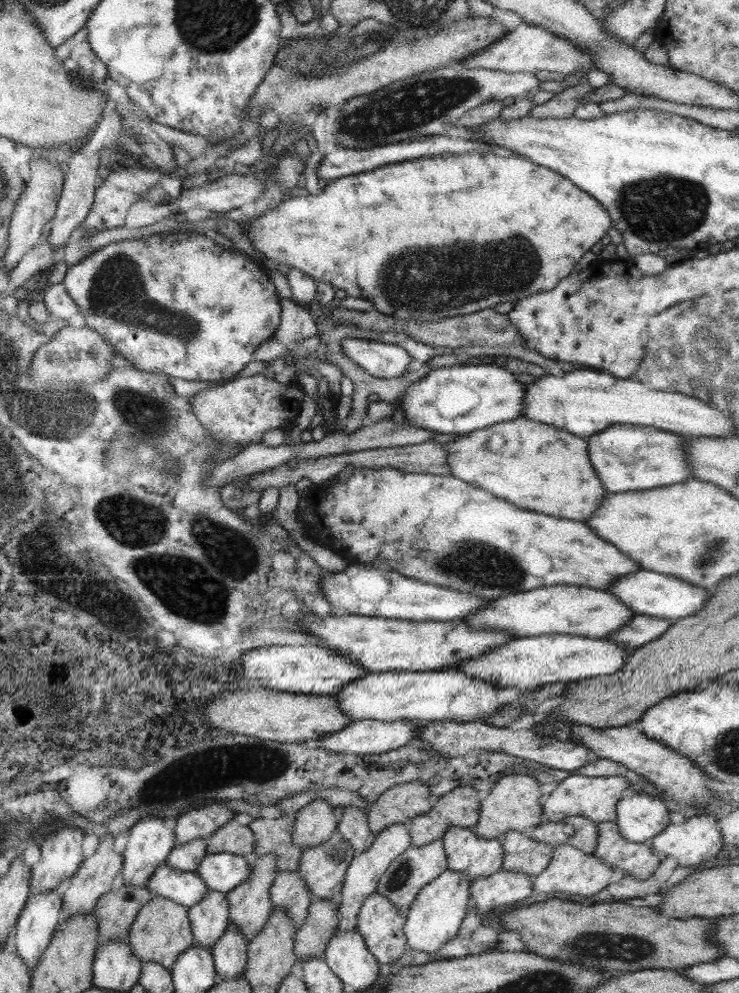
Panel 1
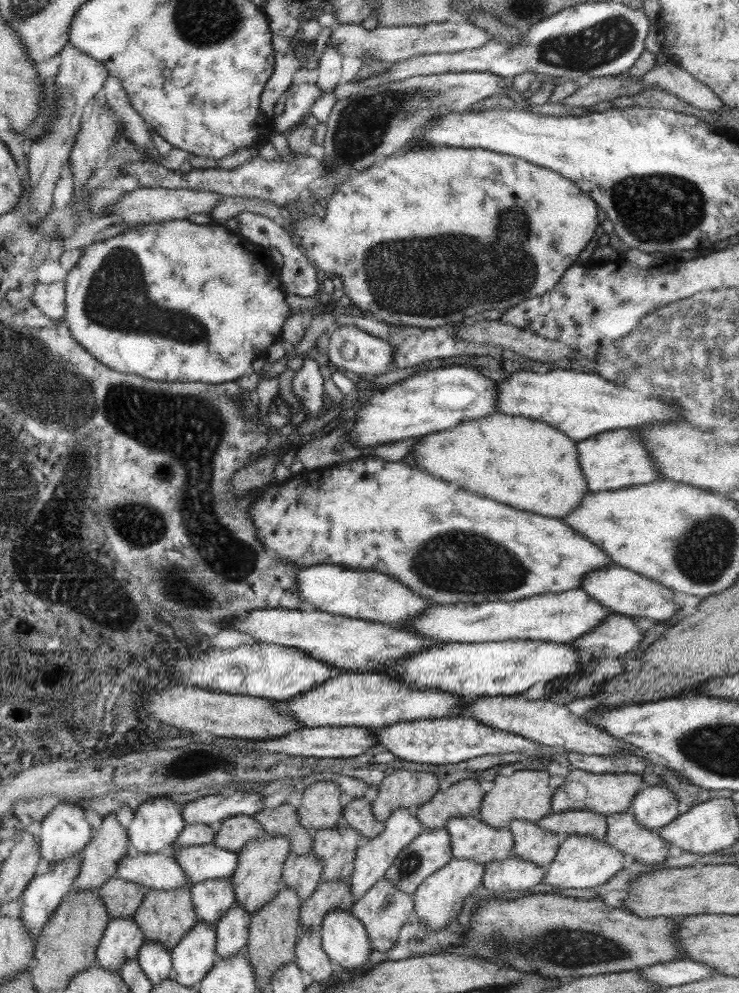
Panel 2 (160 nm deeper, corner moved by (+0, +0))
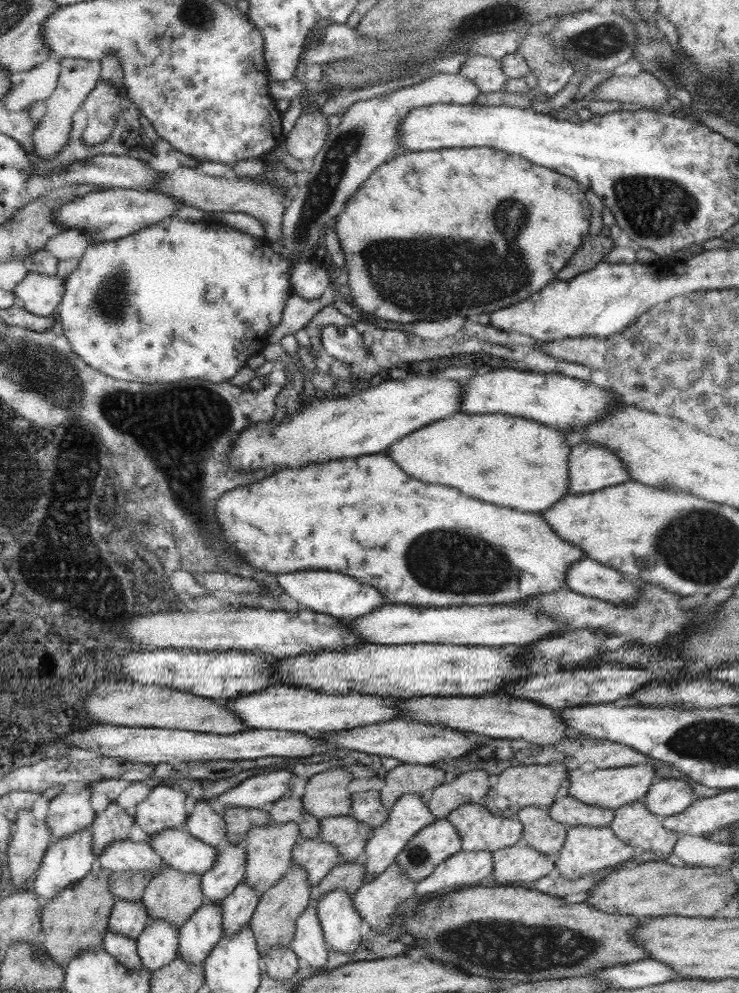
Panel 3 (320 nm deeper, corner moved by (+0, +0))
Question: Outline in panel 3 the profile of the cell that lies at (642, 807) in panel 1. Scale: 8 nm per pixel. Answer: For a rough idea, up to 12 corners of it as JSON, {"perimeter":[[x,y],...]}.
{"perimeter":[[665,778],[650,785],[644,804],[660,818],[684,812],[690,783]]}

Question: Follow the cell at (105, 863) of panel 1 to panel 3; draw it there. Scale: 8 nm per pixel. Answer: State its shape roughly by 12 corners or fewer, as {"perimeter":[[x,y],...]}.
{"perimeter":[[116,801],[89,828],[96,858],[128,839],[134,817]]}

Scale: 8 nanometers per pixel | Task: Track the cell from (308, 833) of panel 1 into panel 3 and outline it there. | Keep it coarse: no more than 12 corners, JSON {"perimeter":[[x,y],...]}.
{"perimeter":[[351,769],[307,780],[304,808],[318,820],[351,814]]}

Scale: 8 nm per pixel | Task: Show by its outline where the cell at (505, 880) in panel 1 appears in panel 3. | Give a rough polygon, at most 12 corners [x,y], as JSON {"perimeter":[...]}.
{"perimeter":[[523,843],[495,850],[498,885],[534,882],[555,862]]}

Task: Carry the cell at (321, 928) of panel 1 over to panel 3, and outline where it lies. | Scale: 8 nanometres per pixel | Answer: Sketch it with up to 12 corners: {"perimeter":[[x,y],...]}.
{"perimeter":[[340,862],[316,886],[312,902],[335,888],[352,898],[362,886],[364,864]]}

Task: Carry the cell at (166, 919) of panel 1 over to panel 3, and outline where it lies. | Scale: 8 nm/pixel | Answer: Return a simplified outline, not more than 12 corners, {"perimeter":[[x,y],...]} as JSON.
{"perimeter":[[166,867],[140,900],[179,929],[205,901],[201,875]]}

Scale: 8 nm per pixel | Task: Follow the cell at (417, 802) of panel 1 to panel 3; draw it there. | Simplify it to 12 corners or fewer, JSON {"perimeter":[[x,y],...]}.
{"perimeter":[[401,763],[379,791],[390,811],[406,793],[424,797],[443,784],[439,765]]}

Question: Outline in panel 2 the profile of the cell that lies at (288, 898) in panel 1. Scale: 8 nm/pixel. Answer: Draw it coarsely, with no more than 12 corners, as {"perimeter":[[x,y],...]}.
{"perimeter":[[291,852],[283,885],[304,902],[323,880],[322,860],[314,853]]}

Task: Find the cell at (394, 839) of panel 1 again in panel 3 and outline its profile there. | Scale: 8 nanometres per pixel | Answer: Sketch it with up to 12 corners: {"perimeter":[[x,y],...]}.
{"perimeter":[[402,794],[371,829],[363,882],[395,862],[437,818],[425,797]]}

